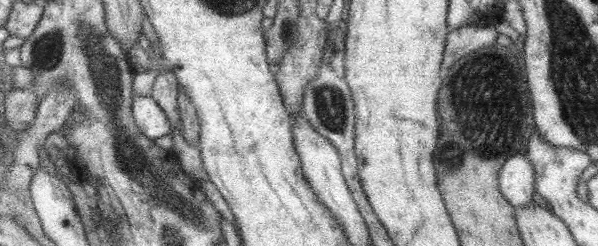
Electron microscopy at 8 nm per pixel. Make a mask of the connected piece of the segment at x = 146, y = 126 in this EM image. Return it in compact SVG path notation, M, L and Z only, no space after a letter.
M136 96L133 111L136 124L146 137L157 142L159 138L170 137L172 125L168 115L152 96Z

